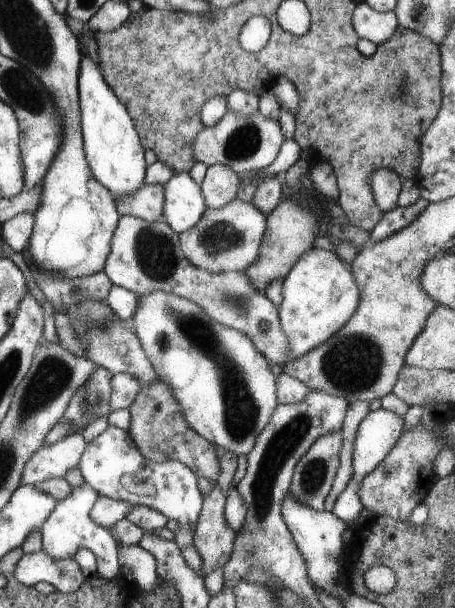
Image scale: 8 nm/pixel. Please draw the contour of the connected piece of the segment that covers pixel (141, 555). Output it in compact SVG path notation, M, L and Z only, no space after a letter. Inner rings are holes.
M117 545L117 548L118 564L130 570L134 586L144 592L152 592L157 581L154 557L138 545Z

